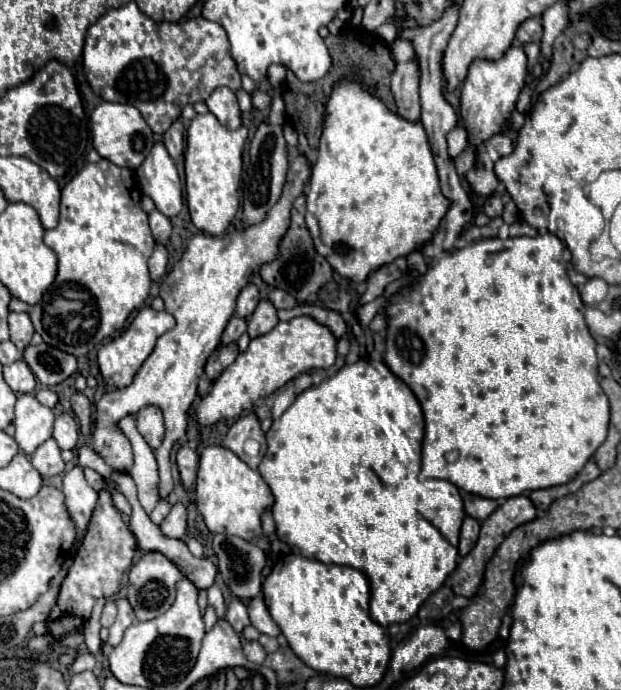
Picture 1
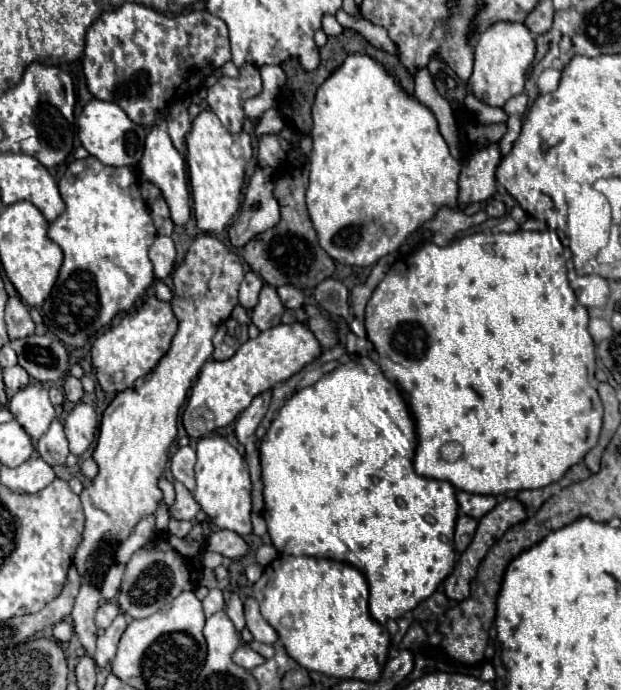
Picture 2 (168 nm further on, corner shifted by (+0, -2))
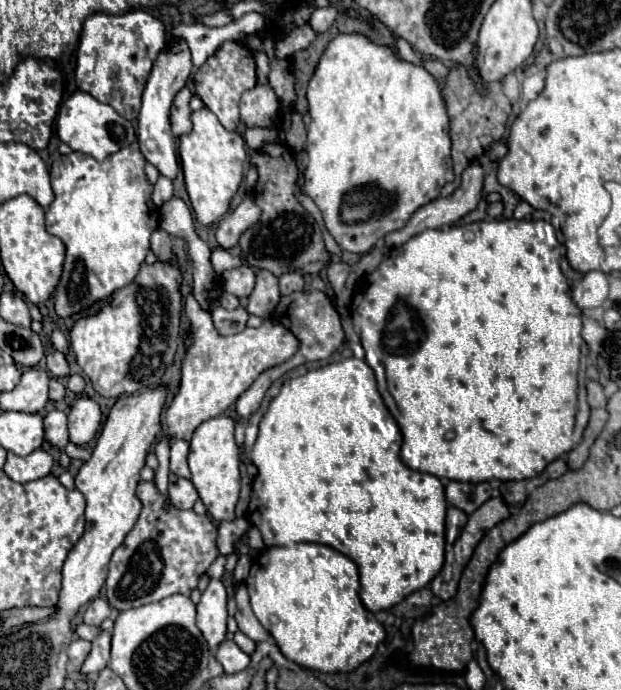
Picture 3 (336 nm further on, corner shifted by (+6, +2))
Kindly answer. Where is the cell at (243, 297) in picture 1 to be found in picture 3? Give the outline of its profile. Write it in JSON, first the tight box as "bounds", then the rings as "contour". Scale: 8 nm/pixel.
{"bounds":[222,265,256,297],"contour":[[[240,265],[238,269],[230,269],[222,273],[224,291],[236,297],[248,297],[254,291],[254,279],[256,279],[256,273],[248,265]]]}

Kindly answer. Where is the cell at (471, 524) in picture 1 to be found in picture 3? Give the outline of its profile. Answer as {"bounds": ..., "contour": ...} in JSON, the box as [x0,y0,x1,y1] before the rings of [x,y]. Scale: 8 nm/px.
{"bounds":[446,507,468,545],"contour":[[[448,507],[448,515],[446,515],[446,541],[450,545],[458,539],[458,535],[464,529],[466,521],[468,521],[468,515],[466,513],[462,513],[460,509]]]}

